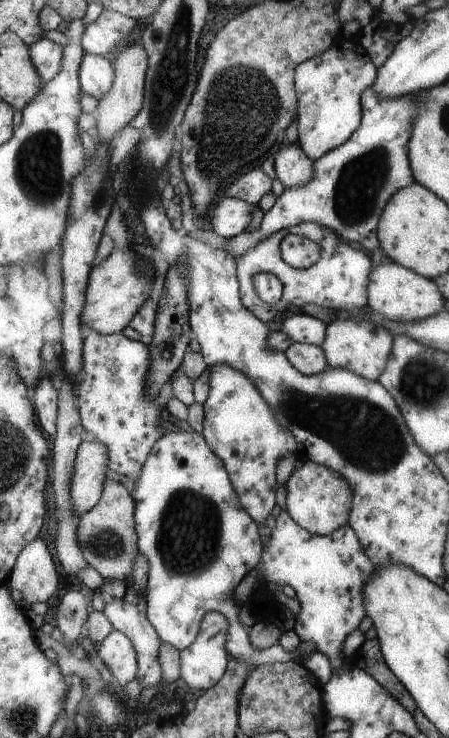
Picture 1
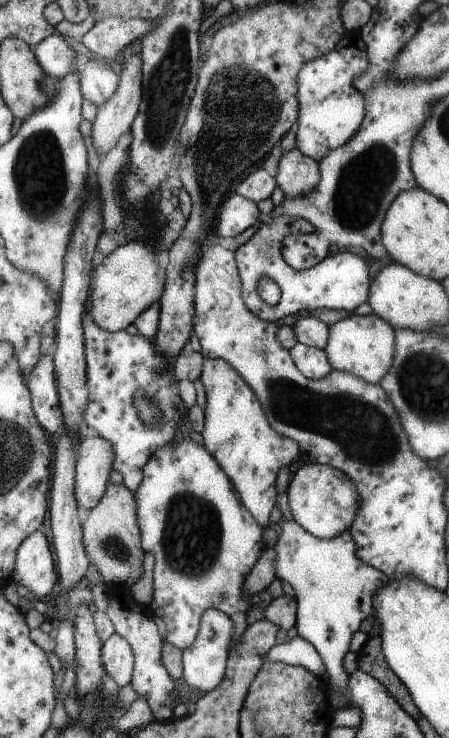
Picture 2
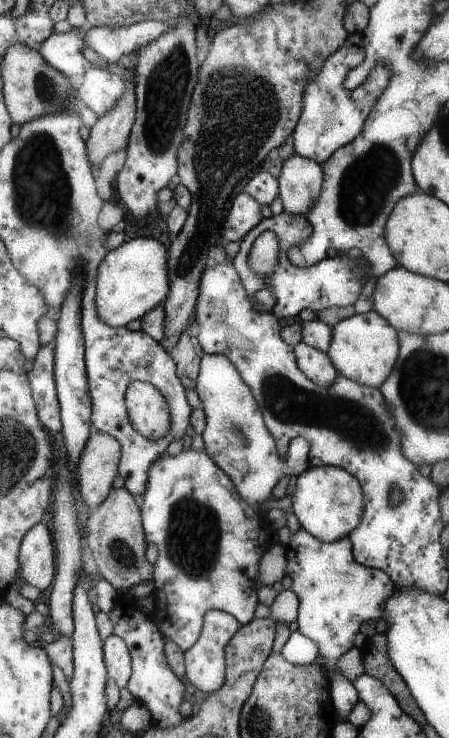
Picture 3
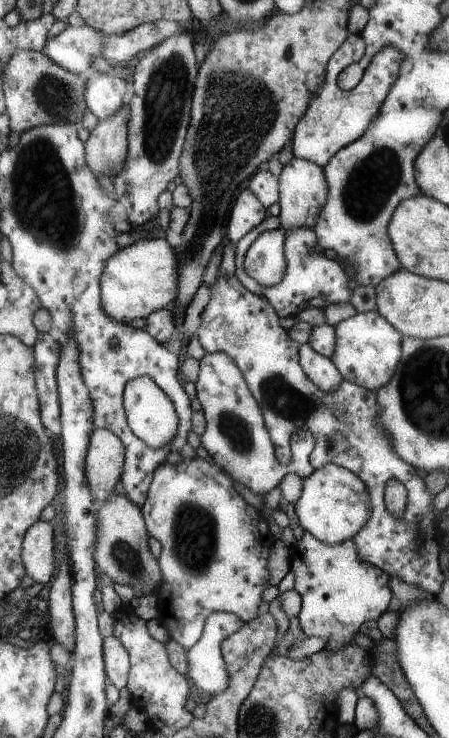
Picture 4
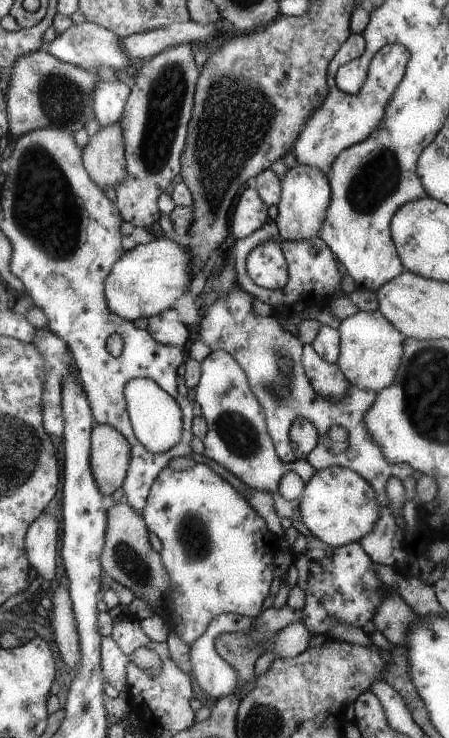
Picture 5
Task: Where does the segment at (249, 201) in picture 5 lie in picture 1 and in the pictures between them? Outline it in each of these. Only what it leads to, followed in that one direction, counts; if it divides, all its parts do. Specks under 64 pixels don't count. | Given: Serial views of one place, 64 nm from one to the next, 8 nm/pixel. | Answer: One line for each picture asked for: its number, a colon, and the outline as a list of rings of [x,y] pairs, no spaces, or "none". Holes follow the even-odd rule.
1: [[[221,198],[209,216],[209,222],[217,236],[221,238],[235,238],[243,230],[249,228],[253,220],[253,206],[239,200],[239,198]]]
2: [[[231,196],[221,204],[217,234],[221,238],[235,238],[251,228],[259,218],[263,220],[263,214],[253,200],[247,200],[243,196]]]
3: [[[247,192],[237,194],[225,216],[223,238],[227,242],[243,240],[263,220],[261,212],[261,204],[253,196],[249,196]]]
4: [[[245,190],[237,202],[235,208],[231,208],[229,226],[227,226],[227,240],[237,244],[243,236],[247,236],[253,228],[257,228],[263,220],[267,220],[267,208],[261,204],[261,200],[251,192]]]

